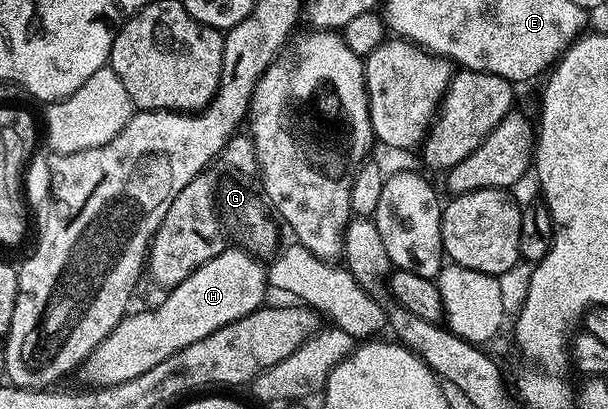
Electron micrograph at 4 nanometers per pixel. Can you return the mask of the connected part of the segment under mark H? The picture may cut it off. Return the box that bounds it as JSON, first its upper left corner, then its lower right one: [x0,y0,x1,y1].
[88,249,266,384]

